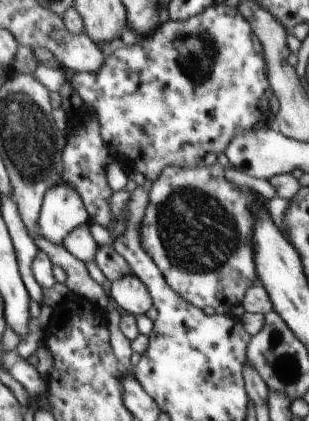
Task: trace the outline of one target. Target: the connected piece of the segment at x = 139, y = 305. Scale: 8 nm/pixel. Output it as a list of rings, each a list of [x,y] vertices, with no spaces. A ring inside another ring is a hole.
[[[132,273],[110,282],[108,293],[117,303],[119,311],[132,316],[145,314],[152,306],[147,288]]]

